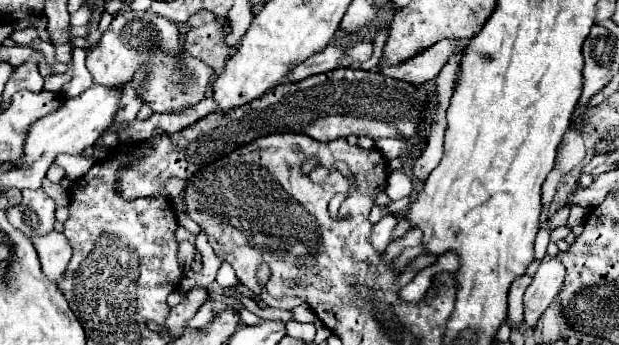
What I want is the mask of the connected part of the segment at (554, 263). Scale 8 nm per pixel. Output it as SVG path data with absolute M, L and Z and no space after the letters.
M545 254L539 270L533 276L533 282L525 290L525 324L535 326L539 316L547 310L547 306L555 300L563 286L565 266L557 260L557 256Z

